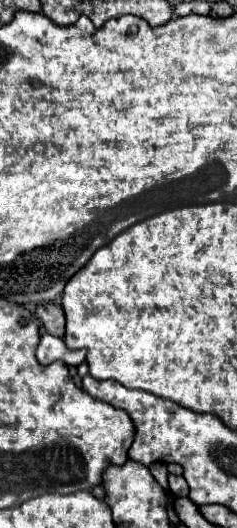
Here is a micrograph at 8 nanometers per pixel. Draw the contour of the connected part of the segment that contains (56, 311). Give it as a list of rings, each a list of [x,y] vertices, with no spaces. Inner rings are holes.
[[[43,303],[35,309],[35,315],[39,317],[39,321],[43,323],[47,333],[51,333],[55,337],[65,335],[65,315],[63,315],[63,309],[59,305]]]

